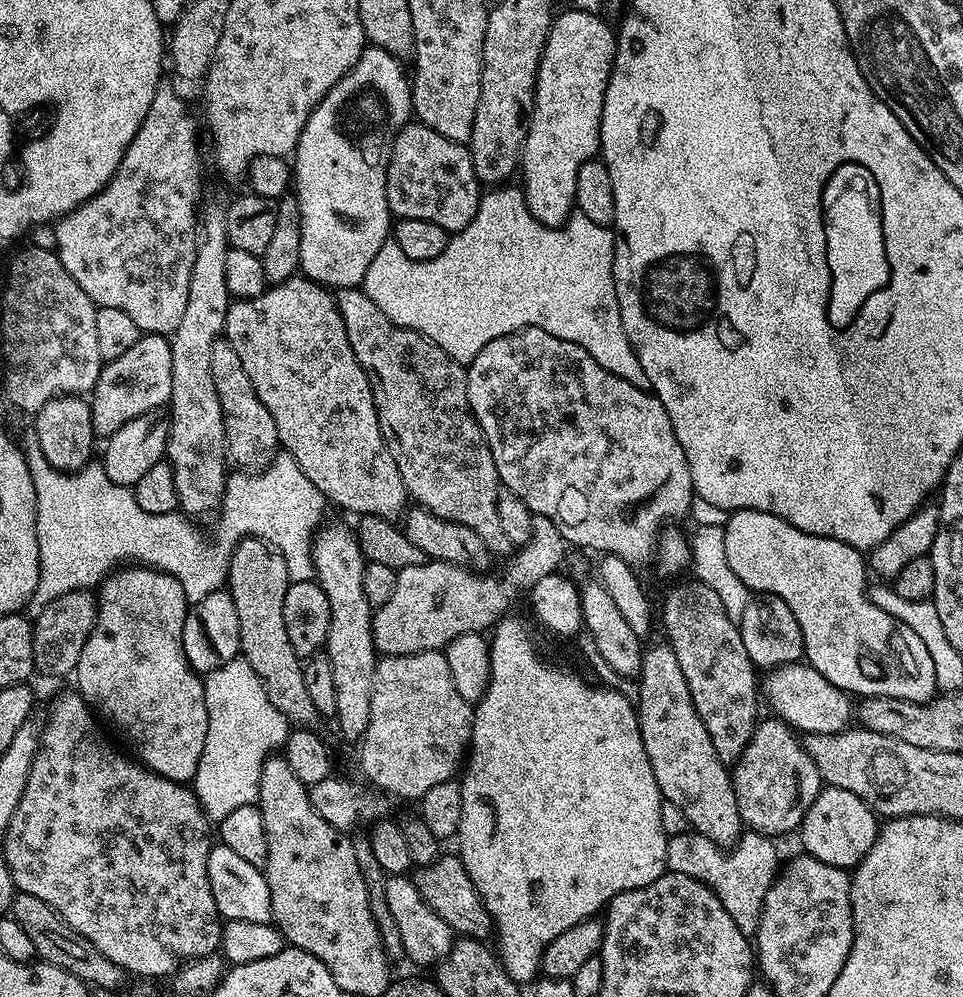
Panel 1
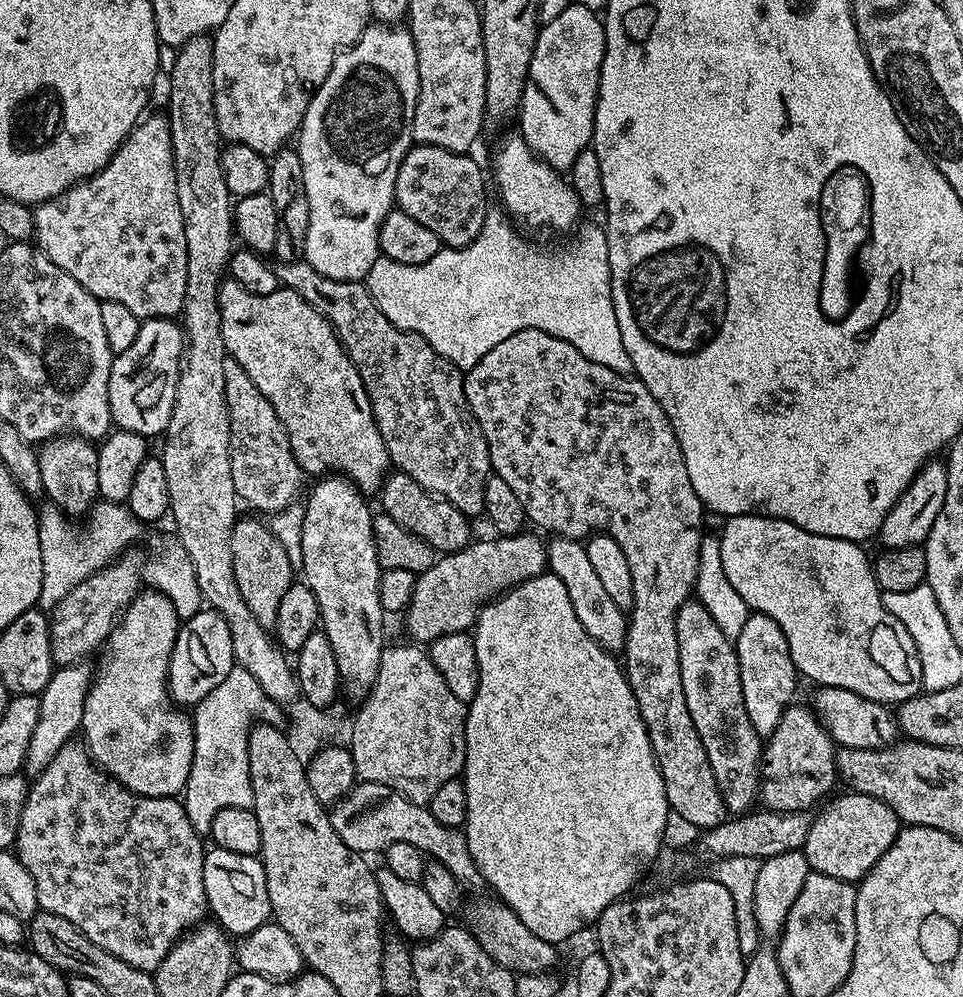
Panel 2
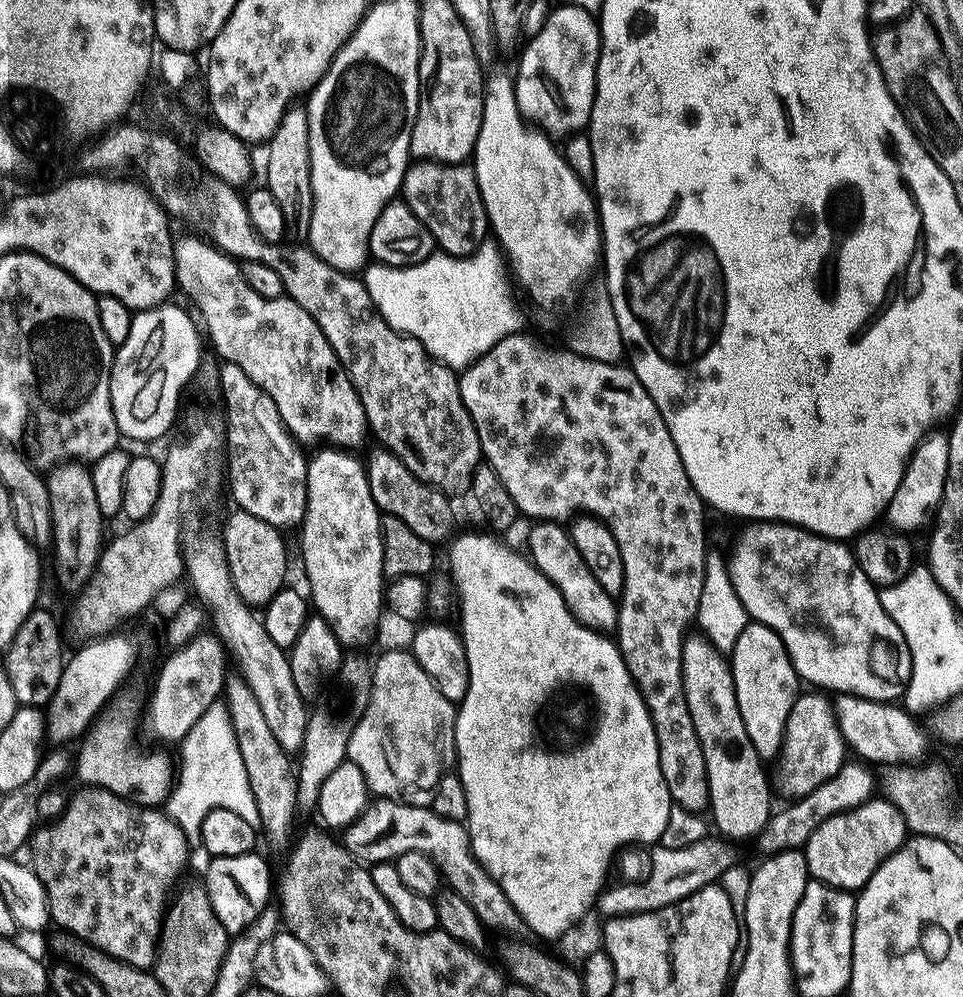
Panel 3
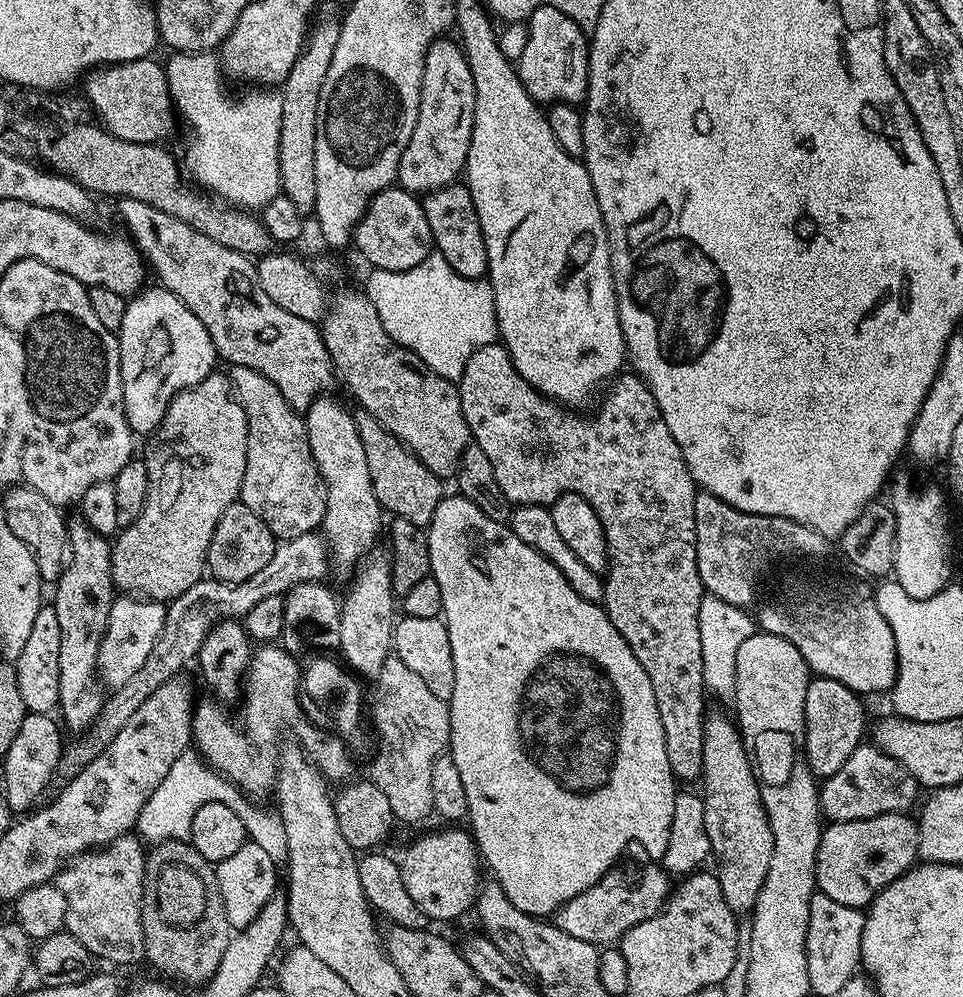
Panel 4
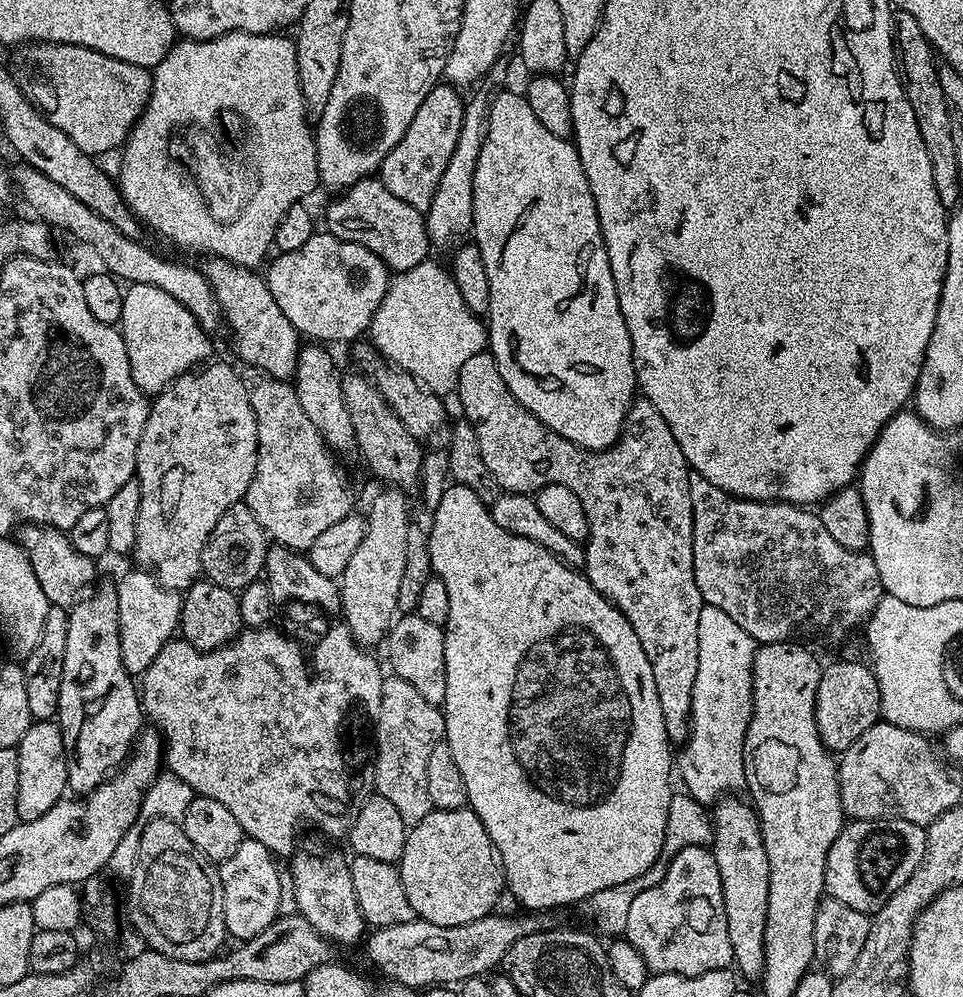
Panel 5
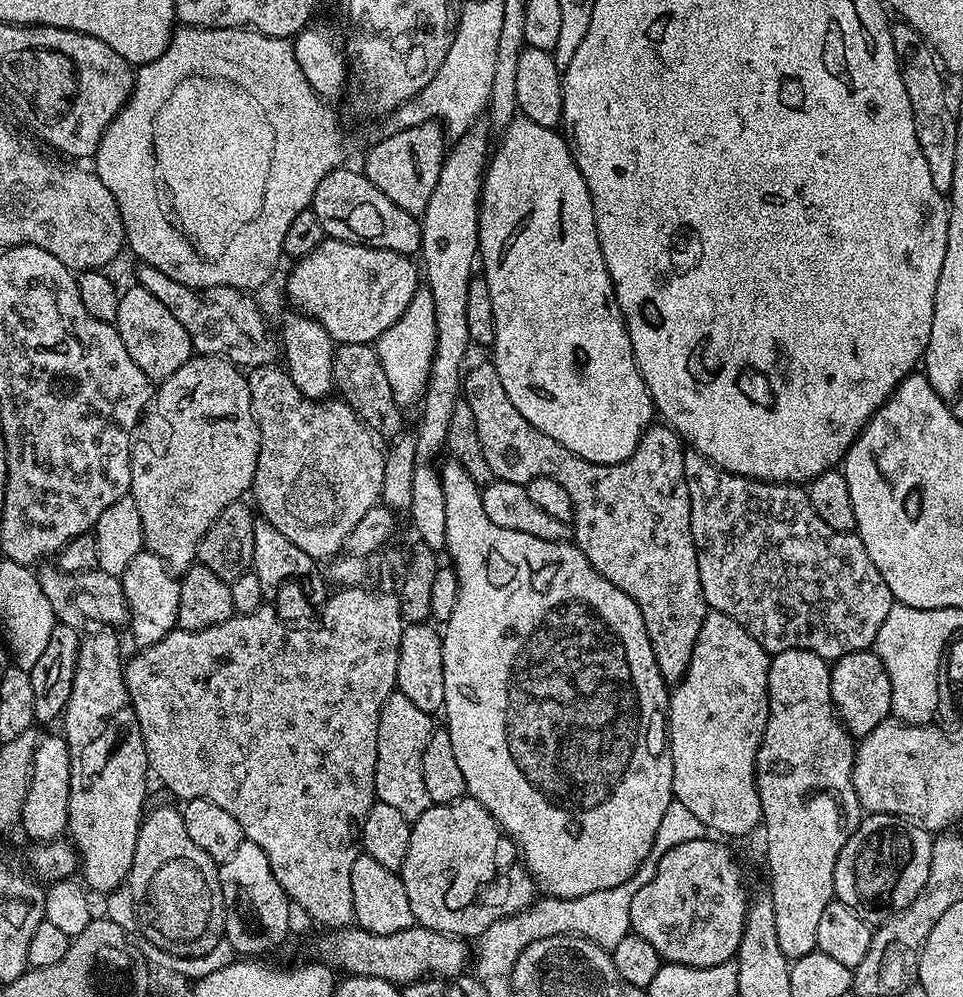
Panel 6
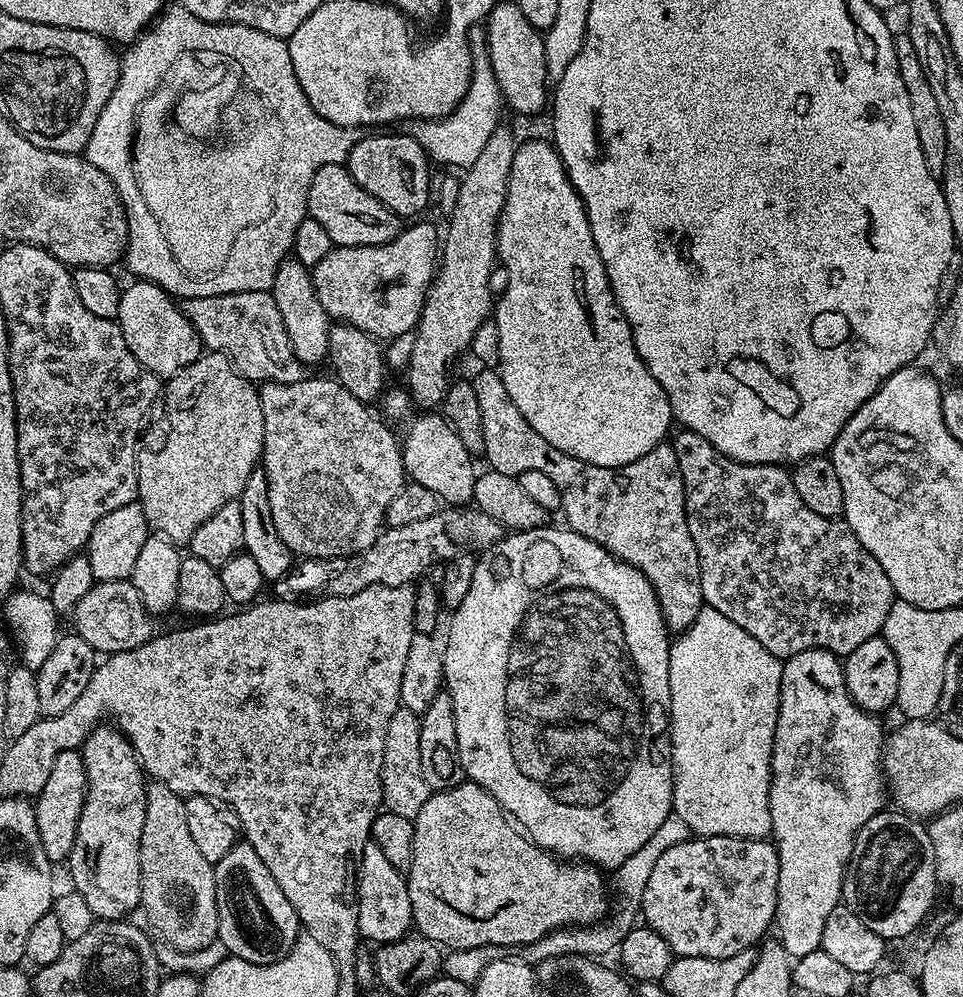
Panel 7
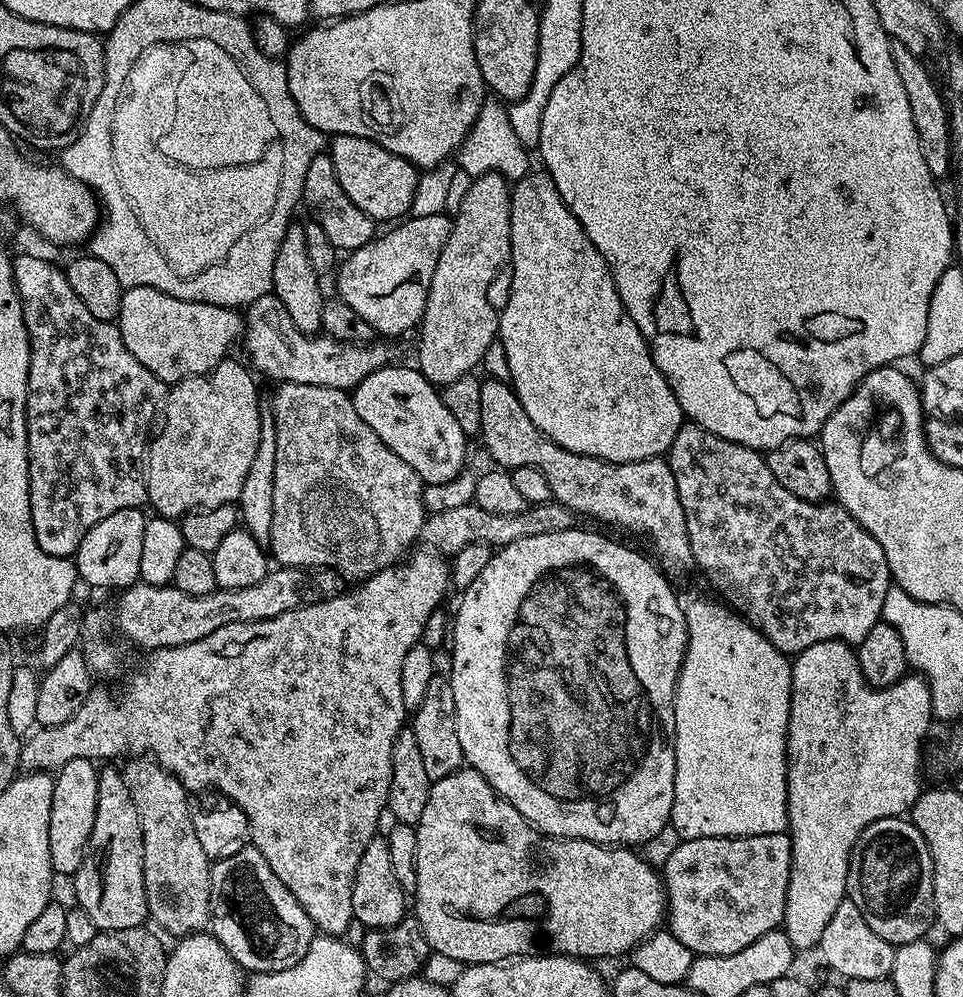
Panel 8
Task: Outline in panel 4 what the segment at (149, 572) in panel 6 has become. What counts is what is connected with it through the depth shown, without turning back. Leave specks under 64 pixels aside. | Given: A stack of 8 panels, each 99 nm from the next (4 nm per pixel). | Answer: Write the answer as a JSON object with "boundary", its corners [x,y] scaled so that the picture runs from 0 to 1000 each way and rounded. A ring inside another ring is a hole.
{"boundary":[[[125,596],[119,599],[114,608],[112,631],[106,640],[106,648],[102,652],[100,669],[102,677],[113,691],[119,692],[130,687],[155,659],[160,644],[168,635],[172,623],[172,609],[167,603],[153,600],[142,600],[137,596]]]}

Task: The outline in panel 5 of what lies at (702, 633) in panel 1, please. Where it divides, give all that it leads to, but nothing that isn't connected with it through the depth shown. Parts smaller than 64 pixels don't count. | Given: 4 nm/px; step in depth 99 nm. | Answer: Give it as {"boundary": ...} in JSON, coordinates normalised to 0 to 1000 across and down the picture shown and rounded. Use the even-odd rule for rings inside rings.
{"boundary":[[[752,800],[742,807],[741,829],[737,854],[746,865],[746,877],[750,881],[750,905],[754,913],[754,937],[758,937],[762,971],[769,980],[788,984],[793,978],[793,942],[795,941],[795,921],[800,905],[800,881],[798,880],[798,862],[795,849],[791,845],[789,822],[780,805],[773,806],[768,800]]]}

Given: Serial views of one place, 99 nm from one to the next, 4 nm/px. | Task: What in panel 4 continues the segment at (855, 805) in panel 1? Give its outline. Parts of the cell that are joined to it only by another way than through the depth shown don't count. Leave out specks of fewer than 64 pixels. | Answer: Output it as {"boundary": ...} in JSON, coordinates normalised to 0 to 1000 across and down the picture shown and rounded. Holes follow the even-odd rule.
{"boundary":[[[921,814],[908,820],[861,825],[853,834],[847,858],[849,894],[858,897],[858,901],[866,901],[866,905],[874,905],[874,909],[900,912],[916,892],[952,866],[955,858],[954,831],[954,825],[938,814]]]}

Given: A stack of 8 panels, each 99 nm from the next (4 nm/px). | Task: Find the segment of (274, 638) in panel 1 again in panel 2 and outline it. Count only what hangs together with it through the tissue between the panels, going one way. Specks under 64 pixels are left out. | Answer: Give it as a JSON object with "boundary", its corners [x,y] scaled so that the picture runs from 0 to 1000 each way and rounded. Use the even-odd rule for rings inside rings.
{"boundary":[[[246,521],[243,532],[239,536],[239,552],[243,556],[243,581],[247,583],[247,593],[255,608],[260,608],[260,616],[268,620],[274,630],[286,631],[289,620],[289,607],[297,592],[305,585],[305,567],[297,556],[293,544],[286,538],[281,529],[270,522]]]}

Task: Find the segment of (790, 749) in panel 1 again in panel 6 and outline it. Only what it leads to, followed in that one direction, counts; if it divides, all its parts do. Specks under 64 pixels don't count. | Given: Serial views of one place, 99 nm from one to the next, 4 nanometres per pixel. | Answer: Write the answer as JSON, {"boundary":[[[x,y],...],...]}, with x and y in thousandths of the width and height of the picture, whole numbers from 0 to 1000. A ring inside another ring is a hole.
{"boundary":[[[898,652],[879,656],[873,662],[867,663],[863,667],[862,676],[862,696],[864,697],[864,707],[868,709],[868,717],[876,726],[876,730],[886,740],[892,740],[903,736],[908,728],[912,728],[916,723],[923,721],[926,713],[924,704],[924,676],[920,676],[920,668],[916,668],[916,660],[912,660],[909,653]]]}

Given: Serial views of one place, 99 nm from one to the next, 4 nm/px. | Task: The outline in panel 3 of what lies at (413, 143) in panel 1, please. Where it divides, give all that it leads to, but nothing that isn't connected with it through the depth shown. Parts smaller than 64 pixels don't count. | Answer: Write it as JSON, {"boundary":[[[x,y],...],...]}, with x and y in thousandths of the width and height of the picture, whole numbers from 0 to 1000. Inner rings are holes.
{"boundary":[[[425,163],[414,196],[430,211],[434,223],[447,231],[450,246],[463,257],[489,257],[508,240],[507,216],[496,191],[496,179],[489,163]]]}

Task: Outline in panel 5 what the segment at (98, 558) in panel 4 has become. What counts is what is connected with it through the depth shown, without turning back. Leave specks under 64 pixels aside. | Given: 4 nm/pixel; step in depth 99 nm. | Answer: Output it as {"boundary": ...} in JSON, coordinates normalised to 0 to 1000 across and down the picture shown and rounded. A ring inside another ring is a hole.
{"boundary":[[[115,581],[106,582],[99,587],[100,595],[92,602],[80,602],[71,616],[69,657],[64,660],[64,680],[60,692],[58,718],[71,761],[70,793],[75,796],[90,796],[99,792],[103,786],[107,786],[133,761],[133,755],[137,753],[137,747],[147,733],[147,707],[143,686],[127,664],[120,588]]]}

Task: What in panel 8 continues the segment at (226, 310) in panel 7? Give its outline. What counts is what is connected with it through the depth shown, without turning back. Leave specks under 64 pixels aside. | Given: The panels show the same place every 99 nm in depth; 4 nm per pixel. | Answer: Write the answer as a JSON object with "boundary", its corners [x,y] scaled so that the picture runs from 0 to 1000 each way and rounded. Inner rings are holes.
{"boundary":[[[285,295],[268,299],[263,305],[256,306],[252,319],[251,349],[258,352],[256,360],[267,374],[275,373],[286,383],[364,391],[374,385],[376,379],[408,364],[407,349],[403,346],[406,344],[359,345],[340,335],[321,336],[309,331],[301,315],[297,315],[297,307],[293,307]]]}

